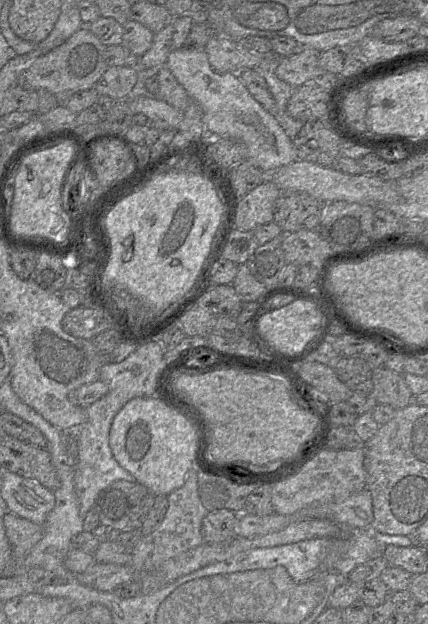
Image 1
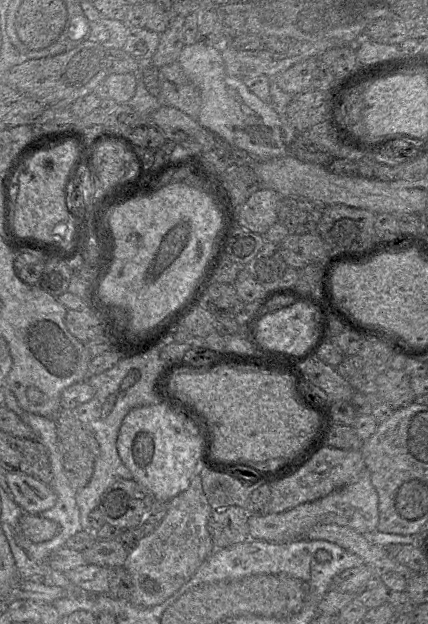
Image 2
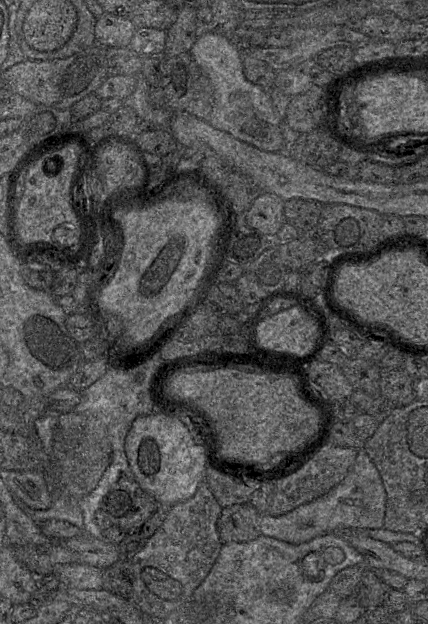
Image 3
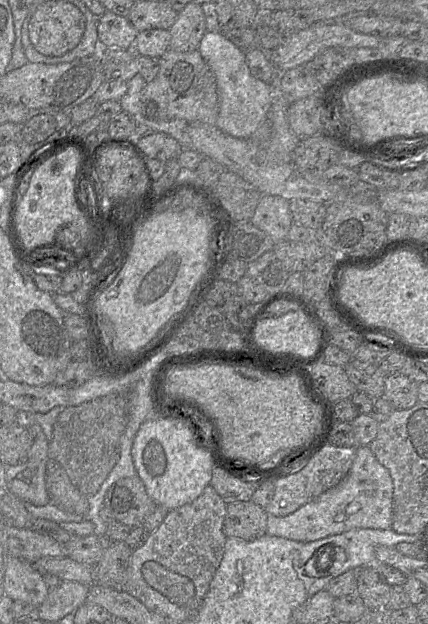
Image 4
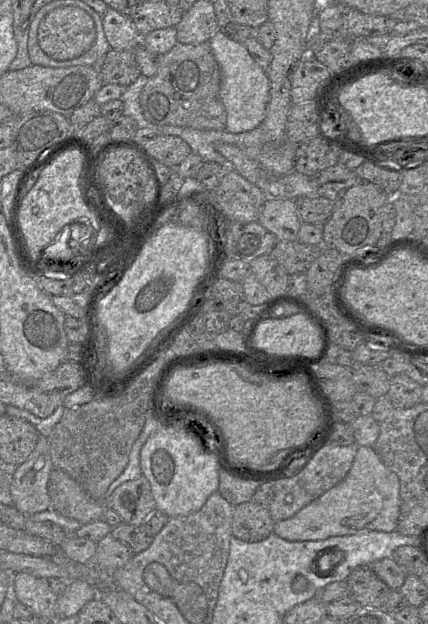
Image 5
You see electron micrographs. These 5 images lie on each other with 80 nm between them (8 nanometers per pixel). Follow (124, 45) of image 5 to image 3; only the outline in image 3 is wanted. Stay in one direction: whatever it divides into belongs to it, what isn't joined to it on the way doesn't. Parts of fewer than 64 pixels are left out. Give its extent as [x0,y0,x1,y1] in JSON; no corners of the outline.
[96,13,135,48]

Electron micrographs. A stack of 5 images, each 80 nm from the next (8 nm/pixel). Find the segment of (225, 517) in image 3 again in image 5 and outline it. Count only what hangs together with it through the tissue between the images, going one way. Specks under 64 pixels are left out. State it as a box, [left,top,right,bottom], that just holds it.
[231,501,274,542]

